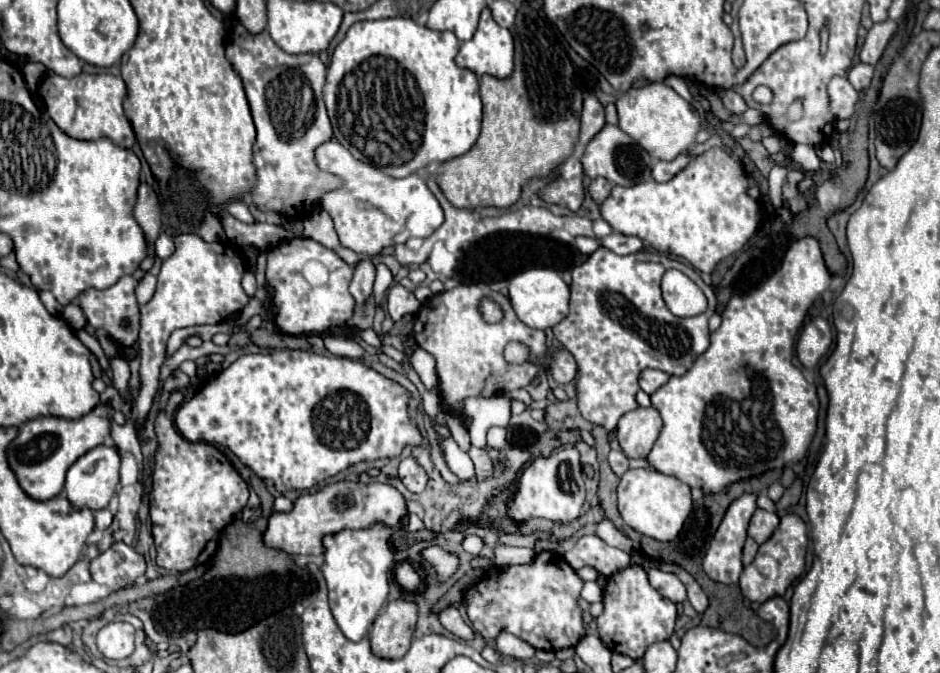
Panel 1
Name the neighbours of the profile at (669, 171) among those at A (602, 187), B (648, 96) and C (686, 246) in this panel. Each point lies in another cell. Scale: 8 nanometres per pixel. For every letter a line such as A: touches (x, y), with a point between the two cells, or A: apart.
A: apart
B: touches (673, 158)
C: touches (674, 175)

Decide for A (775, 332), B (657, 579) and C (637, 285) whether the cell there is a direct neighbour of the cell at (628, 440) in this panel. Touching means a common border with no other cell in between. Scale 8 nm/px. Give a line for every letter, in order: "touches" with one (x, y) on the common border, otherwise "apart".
A: touches (660, 428)
B: apart
C: touches (622, 415)

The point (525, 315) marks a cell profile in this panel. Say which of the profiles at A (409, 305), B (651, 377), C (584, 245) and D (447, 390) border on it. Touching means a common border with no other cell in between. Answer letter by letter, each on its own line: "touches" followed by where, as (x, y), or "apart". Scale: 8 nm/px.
A: apart
B: apart
C: apart
D: touches (521, 320)

